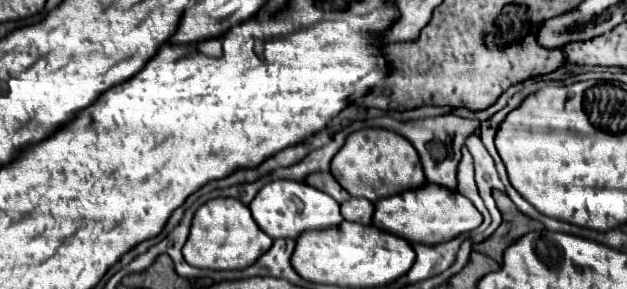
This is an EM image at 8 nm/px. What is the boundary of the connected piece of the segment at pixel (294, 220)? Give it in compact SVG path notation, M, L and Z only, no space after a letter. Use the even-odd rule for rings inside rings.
M277 179L267 183L255 199L249 203L249 209L253 213L253 219L257 225L271 237L271 239L295 239L303 231L309 229L325 229L331 225L339 225L343 221L339 203L329 197L327 193L321 193L319 189L307 185L305 181L293 181L293 179Z

